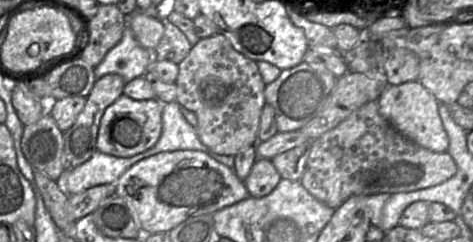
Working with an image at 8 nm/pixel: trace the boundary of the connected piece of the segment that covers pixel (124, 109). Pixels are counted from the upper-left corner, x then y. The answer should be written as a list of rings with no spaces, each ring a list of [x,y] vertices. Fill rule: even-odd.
[[[120,96],[101,118],[97,150],[116,157],[132,157],[153,147],[162,133],[162,103],[158,99],[134,100]]]

